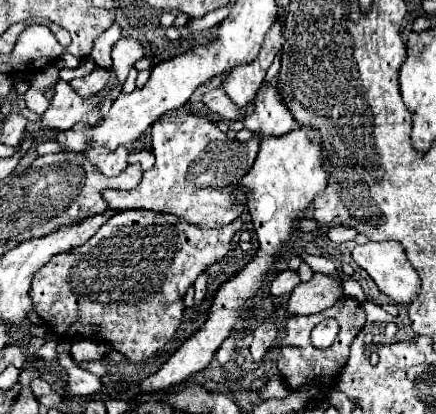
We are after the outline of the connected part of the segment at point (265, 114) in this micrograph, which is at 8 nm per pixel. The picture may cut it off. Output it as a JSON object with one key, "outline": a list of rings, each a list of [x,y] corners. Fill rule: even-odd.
{"outline":[[[276,85],[260,87],[258,95],[254,97],[254,111],[244,119],[244,127],[258,135],[286,135],[296,127],[296,119],[288,107],[284,107],[284,99],[280,99],[280,91]]]}

